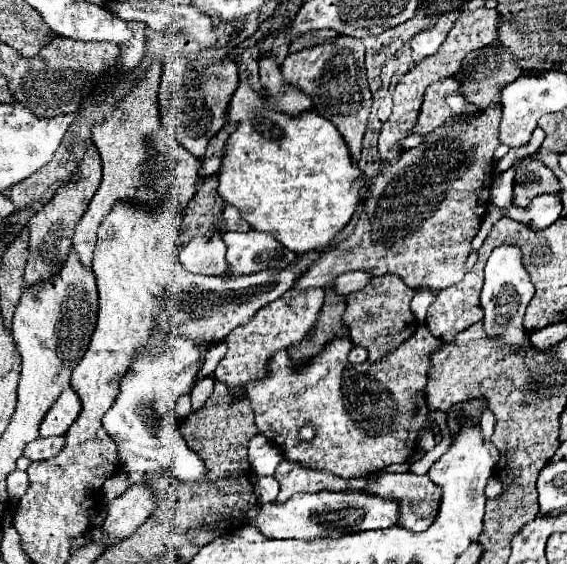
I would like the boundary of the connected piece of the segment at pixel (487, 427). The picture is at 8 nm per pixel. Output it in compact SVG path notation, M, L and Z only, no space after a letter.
M484 408L484 414L480 418L480 428L482 428L482 434L486 438L492 436L492 430L494 430L494 414L492 414L490 408Z

